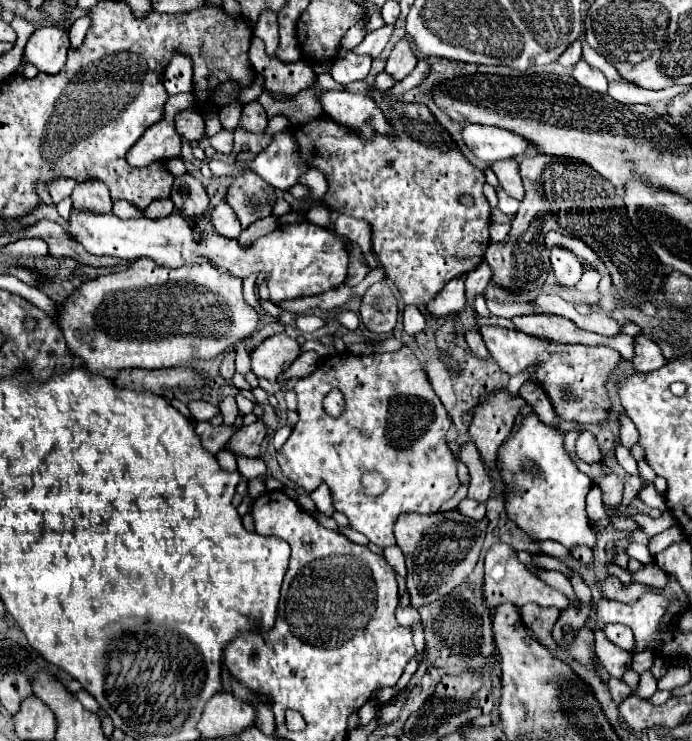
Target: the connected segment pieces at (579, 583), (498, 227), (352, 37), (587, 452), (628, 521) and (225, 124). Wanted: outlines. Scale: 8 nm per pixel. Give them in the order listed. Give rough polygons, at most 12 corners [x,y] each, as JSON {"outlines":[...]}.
{"outlines":[[[572,572],[568,580],[576,592],[580,604],[592,600],[590,588],[578,572]],[[492,224],[490,242],[502,242],[510,232],[510,224]],[[360,20],[342,38],[342,46],[354,48],[366,36],[366,22]],[[592,432],[576,438],[576,456],[588,464],[600,462],[600,446]],[[613,516],[611,523],[617,530],[638,528],[630,516]],[[237,102],[220,107],[222,129],[238,126],[242,106]]]}

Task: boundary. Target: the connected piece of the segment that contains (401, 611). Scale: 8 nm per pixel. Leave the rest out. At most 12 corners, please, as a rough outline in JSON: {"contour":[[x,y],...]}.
{"contour":[[414,608],[396,610],[398,622],[402,626],[412,626],[420,622]]}

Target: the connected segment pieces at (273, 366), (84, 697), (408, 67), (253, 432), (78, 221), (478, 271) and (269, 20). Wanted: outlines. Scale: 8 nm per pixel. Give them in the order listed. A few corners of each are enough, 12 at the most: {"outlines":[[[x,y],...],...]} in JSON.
{"outlines":[[[274,334],[250,352],[258,378],[276,380],[300,354],[288,334]],[[86,692],[74,694],[80,704],[92,712],[98,712],[98,702]],[[408,38],[392,48],[386,72],[404,80],[418,58]],[[264,422],[240,428],[226,444],[232,454],[256,458]],[[70,210],[90,254],[270,274],[270,300],[344,282],[342,238],[308,220],[250,246],[180,214],[122,220]],[[486,260],[478,264],[466,278],[466,298],[472,308],[472,298],[482,294],[492,270]],[[262,10],[254,36],[264,40],[266,52],[275,58],[279,44],[277,14]]]}

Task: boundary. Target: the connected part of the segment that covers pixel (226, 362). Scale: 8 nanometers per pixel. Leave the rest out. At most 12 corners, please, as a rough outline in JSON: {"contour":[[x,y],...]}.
{"contour":[[230,350],[220,364],[222,378],[232,382],[236,352]]}

